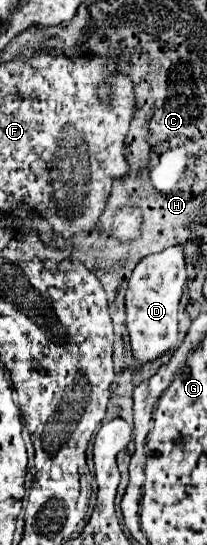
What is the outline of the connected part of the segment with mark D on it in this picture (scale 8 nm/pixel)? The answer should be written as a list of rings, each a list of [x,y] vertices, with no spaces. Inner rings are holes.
[[[173,246],[159,254],[147,256],[133,270],[125,296],[125,306],[127,306],[127,330],[131,340],[131,352],[137,362],[141,364],[153,362],[179,344],[177,306],[185,280],[187,272],[181,246]]]

